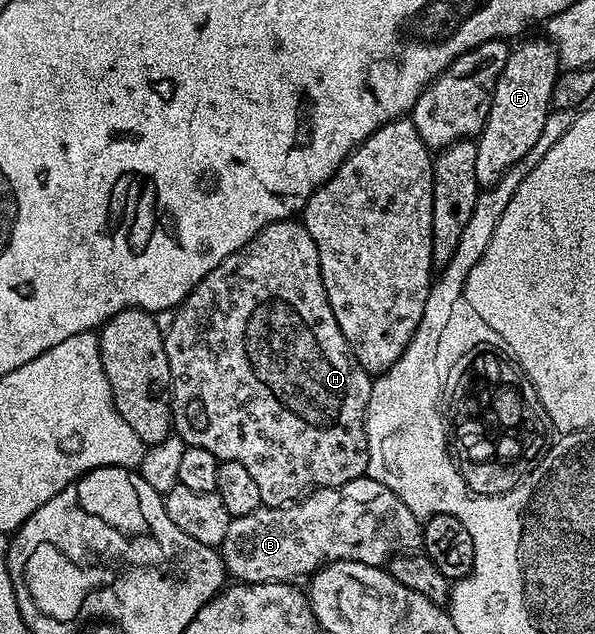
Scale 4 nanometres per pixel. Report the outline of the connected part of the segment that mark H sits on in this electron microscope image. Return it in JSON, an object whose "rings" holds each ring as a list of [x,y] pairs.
{"rings":[[[291,218],[280,219],[278,223],[267,224],[252,241],[247,245],[243,245],[243,249],[231,253],[231,257],[227,257],[215,269],[211,269],[211,273],[207,273],[207,277],[203,277],[203,281],[199,281],[199,285],[195,285],[193,292],[183,300],[180,307],[173,311],[171,325],[164,328],[163,334],[165,336],[165,348],[167,349],[167,361],[171,365],[171,381],[173,382],[173,431],[175,435],[185,445],[207,449],[207,453],[215,453],[218,461],[239,461],[239,465],[243,465],[243,469],[247,469],[247,473],[251,473],[252,479],[255,480],[255,485],[259,485],[259,497],[264,506],[284,507],[308,495],[310,491],[317,490],[319,487],[342,487],[347,481],[355,481],[366,474],[369,450],[367,449],[367,437],[365,436],[365,410],[371,397],[373,379],[369,372],[364,371],[359,365],[359,361],[355,357],[355,353],[351,349],[347,337],[343,337],[343,329],[339,329],[339,321],[335,321],[335,313],[331,313],[331,301],[327,301],[327,289],[323,289],[323,273],[319,269],[319,249],[315,249],[315,241],[311,241],[311,233],[307,233],[304,222],[298,221],[296,218]]]}

